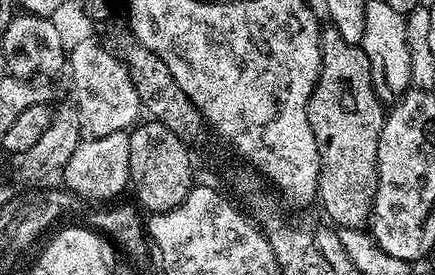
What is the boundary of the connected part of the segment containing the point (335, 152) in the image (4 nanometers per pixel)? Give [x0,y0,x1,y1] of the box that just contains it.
[309,26,386,229]

